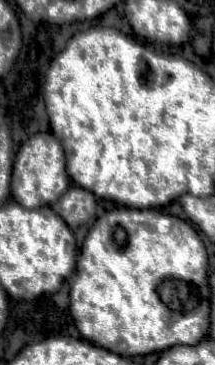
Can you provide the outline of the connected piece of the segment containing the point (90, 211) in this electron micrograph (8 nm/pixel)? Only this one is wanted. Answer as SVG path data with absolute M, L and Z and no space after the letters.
M72 186L54 206L52 210L60 214L72 230L78 230L82 224L90 222L96 216L96 198L88 190L80 186Z

